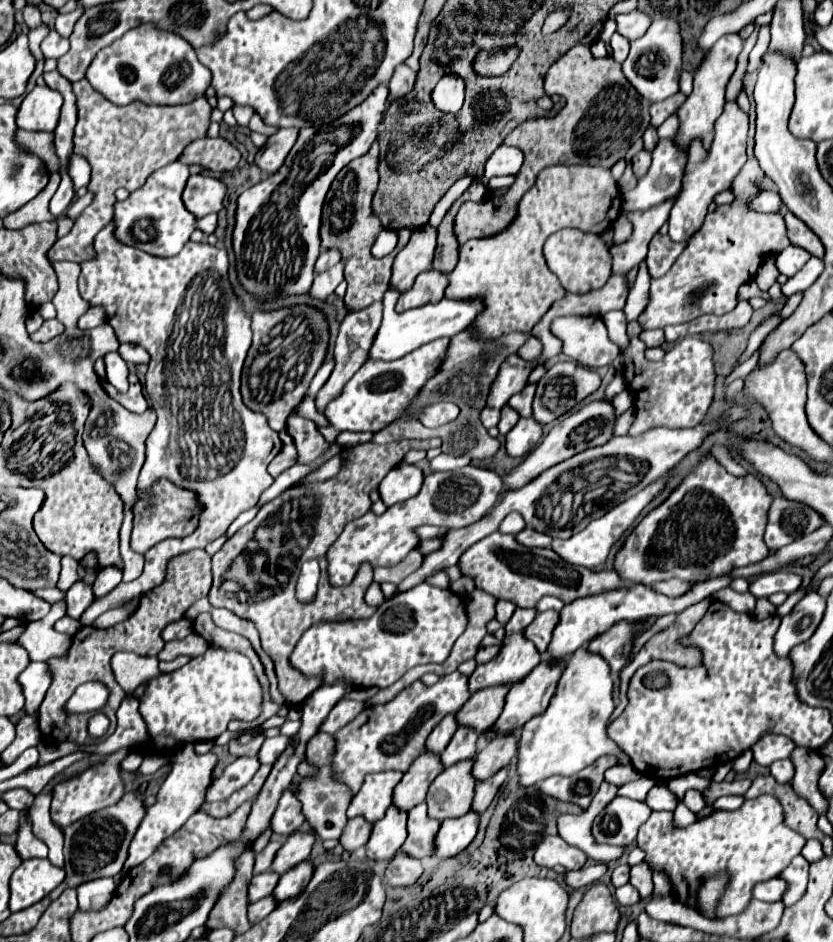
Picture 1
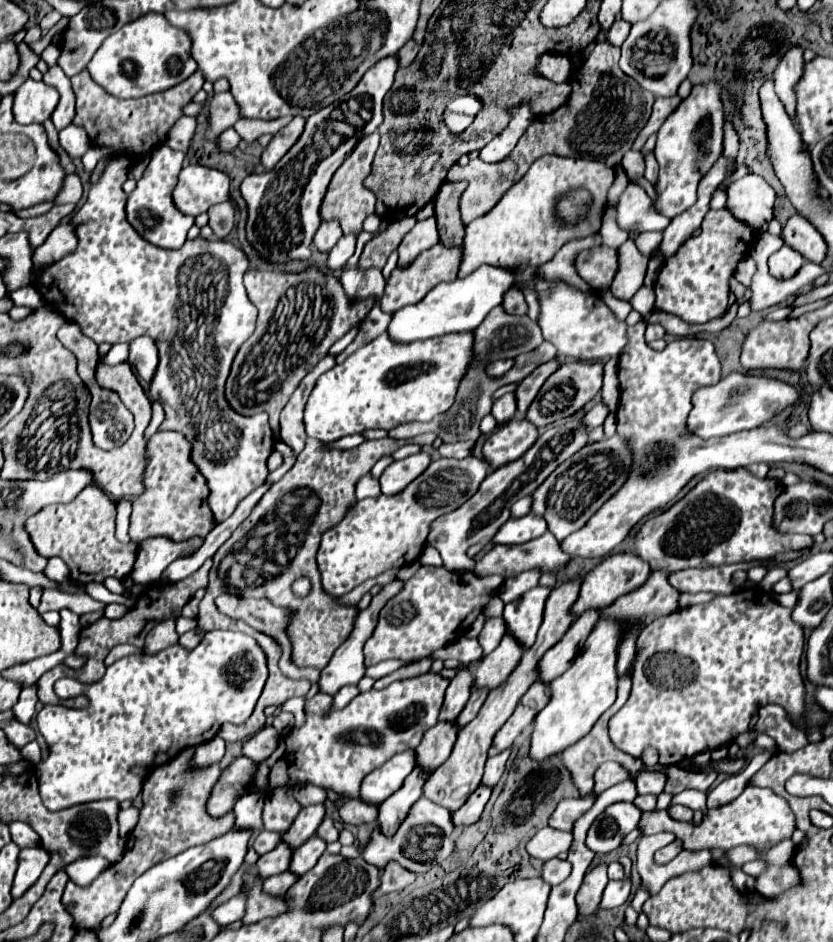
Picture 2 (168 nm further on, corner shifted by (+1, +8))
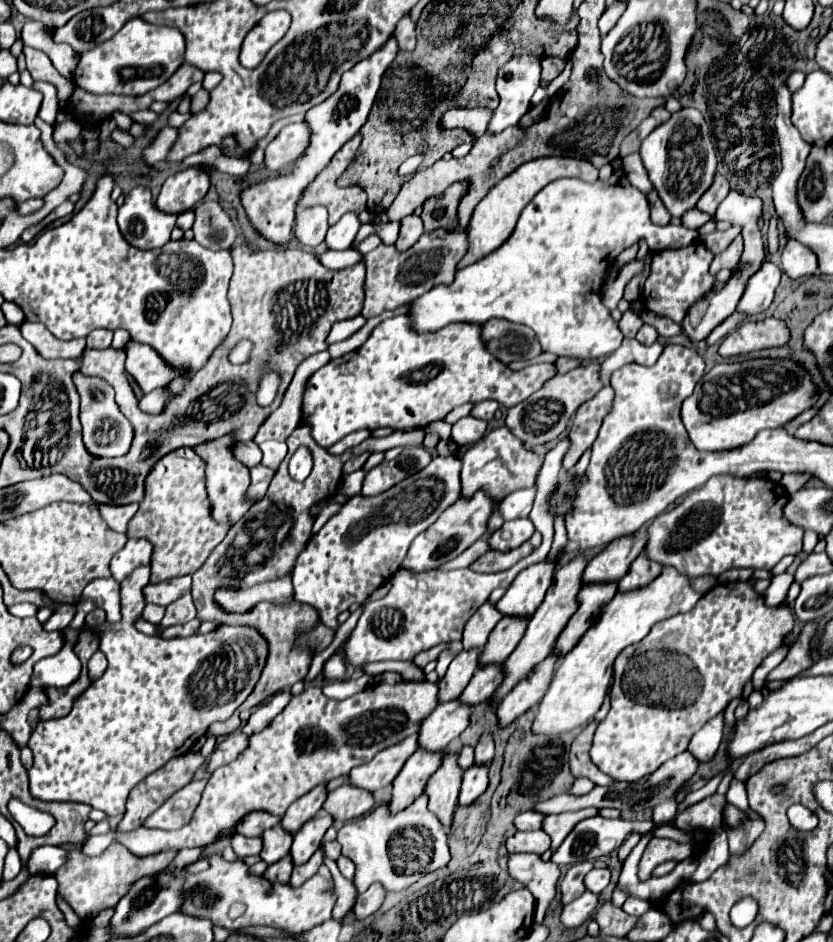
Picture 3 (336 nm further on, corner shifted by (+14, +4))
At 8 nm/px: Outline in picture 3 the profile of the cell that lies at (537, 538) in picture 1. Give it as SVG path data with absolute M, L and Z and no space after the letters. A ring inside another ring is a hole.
M528 517L526 519L516 519L516 521L506 521L486 541L488 541L490 549L512 551L512 549L520 547L524 541L528 541L534 531L536 531L534 523Z

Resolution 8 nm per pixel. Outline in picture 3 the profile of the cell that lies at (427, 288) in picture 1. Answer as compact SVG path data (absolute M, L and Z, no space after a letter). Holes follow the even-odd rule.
M434 231L434 235L424 233L422 239L404 253L398 253L394 247L386 245L380 245L378 249L366 253L366 301L362 315L366 319L376 317L384 311L412 303L434 285L450 285L454 281L456 263L466 255L466 247L468 241L464 231Z

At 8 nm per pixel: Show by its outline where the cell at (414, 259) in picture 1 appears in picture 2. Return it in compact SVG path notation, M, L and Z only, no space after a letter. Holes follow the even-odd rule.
M435 217L415 223L415 227L405 235L405 239L399 245L399 265L407 267L421 251L427 251L437 241L439 241L439 235L437 235Z

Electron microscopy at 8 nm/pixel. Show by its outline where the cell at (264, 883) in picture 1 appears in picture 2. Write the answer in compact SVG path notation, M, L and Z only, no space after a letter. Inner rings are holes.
M279 841L279 845L273 851L269 851L263 857L259 857L259 861L257 861L259 875L265 879L265 877L279 875L279 873L287 871L291 855L293 855L293 849L285 841Z

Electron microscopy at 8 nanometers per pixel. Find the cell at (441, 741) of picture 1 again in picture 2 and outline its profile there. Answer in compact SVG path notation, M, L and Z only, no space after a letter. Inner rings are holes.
M459 665L457 669L457 675L451 679L449 687L447 687L447 693L445 693L445 703L441 707L441 715L439 719L457 719L459 711L465 707L469 695L471 695L471 687L473 687L473 681L475 681L475 675L473 671L467 671L465 665Z

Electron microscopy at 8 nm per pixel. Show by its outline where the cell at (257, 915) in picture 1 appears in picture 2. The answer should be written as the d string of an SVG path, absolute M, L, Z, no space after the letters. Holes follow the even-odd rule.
M287 869L287 871L279 873L279 875L273 875L273 877L263 879L263 891L269 893L269 895L273 895L273 897L275 897L275 895L283 895L283 893L289 891L289 887L291 887L297 879L299 879L299 877Z

